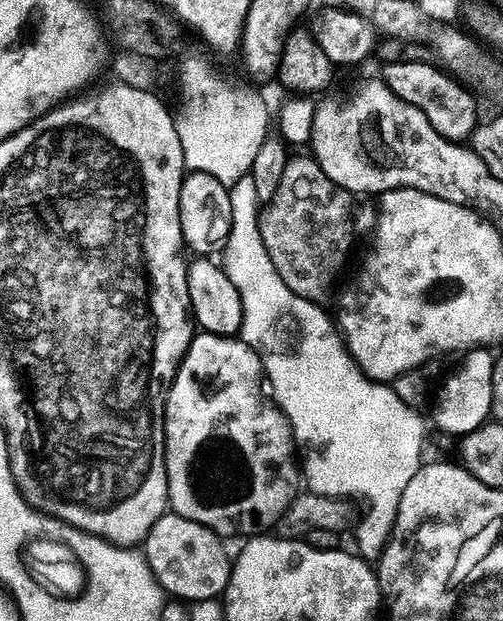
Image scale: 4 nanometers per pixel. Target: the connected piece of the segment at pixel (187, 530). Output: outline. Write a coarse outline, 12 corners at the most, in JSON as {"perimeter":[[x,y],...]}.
{"perimeter":[[167,512],[144,553],[167,595],[214,600],[232,565],[223,539]]}

